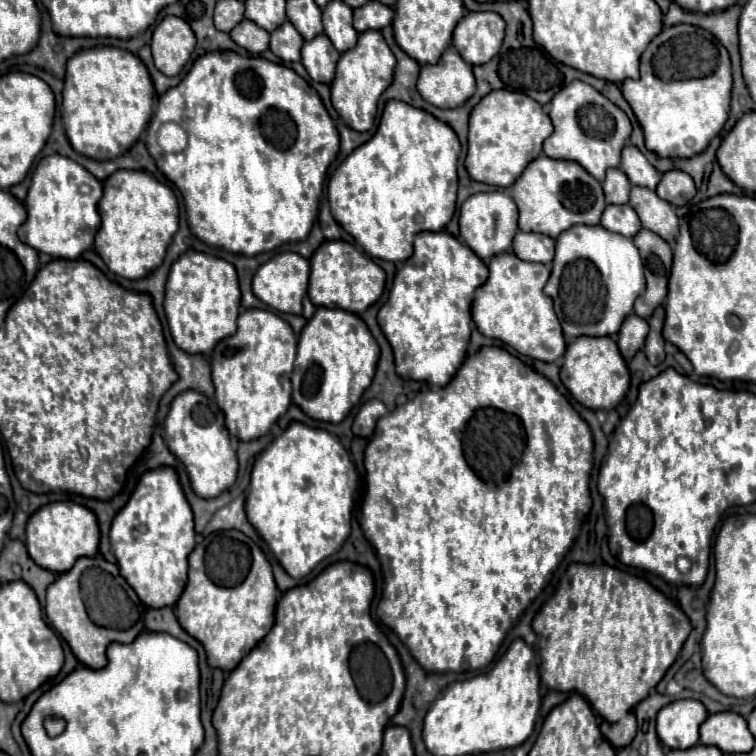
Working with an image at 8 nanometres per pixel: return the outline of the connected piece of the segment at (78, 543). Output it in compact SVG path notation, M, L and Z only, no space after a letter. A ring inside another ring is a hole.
M51 502L31 514L27 522L27 550L29 556L45 570L61 574L73 566L81 556L95 556L99 546L99 528L95 514L75 502Z

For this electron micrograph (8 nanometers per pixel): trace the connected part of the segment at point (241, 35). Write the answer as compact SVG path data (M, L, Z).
M243 20L241 26L235 26L231 30L231 38L253 54L261 54L269 48L269 32L251 20Z

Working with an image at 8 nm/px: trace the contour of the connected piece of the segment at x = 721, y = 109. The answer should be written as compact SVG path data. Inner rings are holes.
M689 24L663 28L641 56L641 78L625 80L621 92L639 120L645 144L659 156L691 158L723 128L731 102L731 60L709 30Z

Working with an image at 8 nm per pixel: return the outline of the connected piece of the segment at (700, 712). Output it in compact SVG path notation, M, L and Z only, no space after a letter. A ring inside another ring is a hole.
M675 700L657 714L657 736L667 748L685 750L699 742L699 726L707 718L707 708L699 700Z

